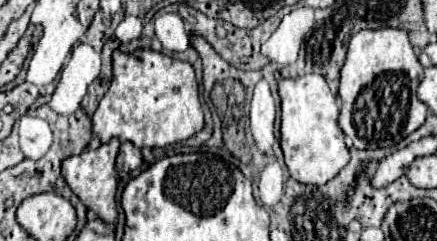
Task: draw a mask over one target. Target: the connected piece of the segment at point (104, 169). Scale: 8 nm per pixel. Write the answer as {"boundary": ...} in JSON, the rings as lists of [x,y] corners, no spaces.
{"boundary":[[[110,140],[108,144],[102,144],[98,150],[84,150],[80,156],[66,158],[62,164],[62,174],[72,192],[80,198],[80,202],[96,212],[100,220],[106,224],[114,224],[118,220],[118,208],[116,208],[116,188],[118,188],[118,172],[116,172],[116,156],[120,150],[120,140]]]}

